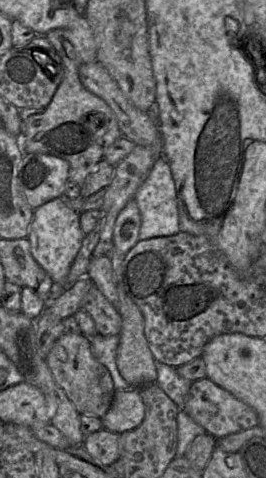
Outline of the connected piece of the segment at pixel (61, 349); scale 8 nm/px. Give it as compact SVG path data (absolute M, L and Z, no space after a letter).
M65 332L54 343L46 357L57 384L63 388L80 414L102 418L110 408L116 393L109 370L92 354L91 338Z

